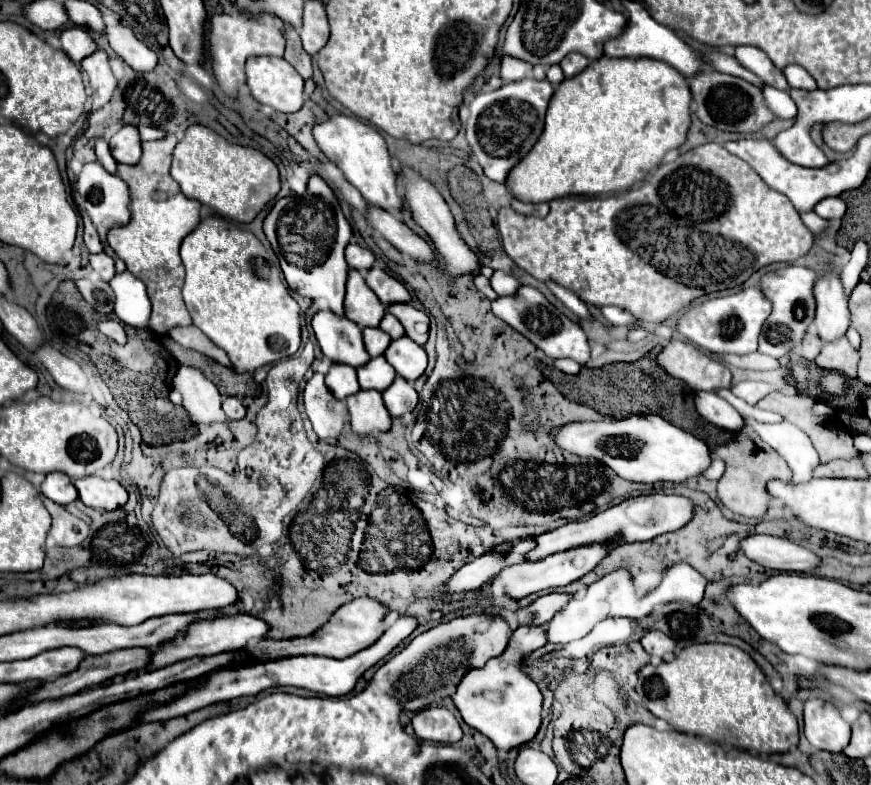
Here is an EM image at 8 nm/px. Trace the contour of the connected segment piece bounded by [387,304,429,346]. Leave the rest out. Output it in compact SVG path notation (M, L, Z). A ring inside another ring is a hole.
M393 304L387 310L403 324L407 338L419 342L419 346L425 346L429 336L429 318L425 312L413 308L411 304Z

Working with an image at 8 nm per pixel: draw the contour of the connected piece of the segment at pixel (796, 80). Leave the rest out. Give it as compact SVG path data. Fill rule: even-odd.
M789 64L783 72L785 72L785 76L787 76L787 82L789 82L793 88L805 90L814 90L817 88L813 76L811 76L805 68L801 68L801 66L797 66L797 64Z

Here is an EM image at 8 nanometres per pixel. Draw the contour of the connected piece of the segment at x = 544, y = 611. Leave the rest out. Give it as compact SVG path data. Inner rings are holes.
M547 594L537 598L533 604L529 604L525 610L529 614L529 622L527 626L543 626L547 624L555 612L559 612L569 596L565 594Z

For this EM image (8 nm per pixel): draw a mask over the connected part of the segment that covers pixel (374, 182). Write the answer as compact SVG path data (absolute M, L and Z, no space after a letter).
M335 114L329 120L313 126L313 138L321 152L337 164L337 168L345 174L345 178L361 192L361 196L373 204L391 212L399 212L403 206L403 198L395 184L395 170L391 166L391 158L387 152L387 144L383 136L369 124L363 124L355 116Z

